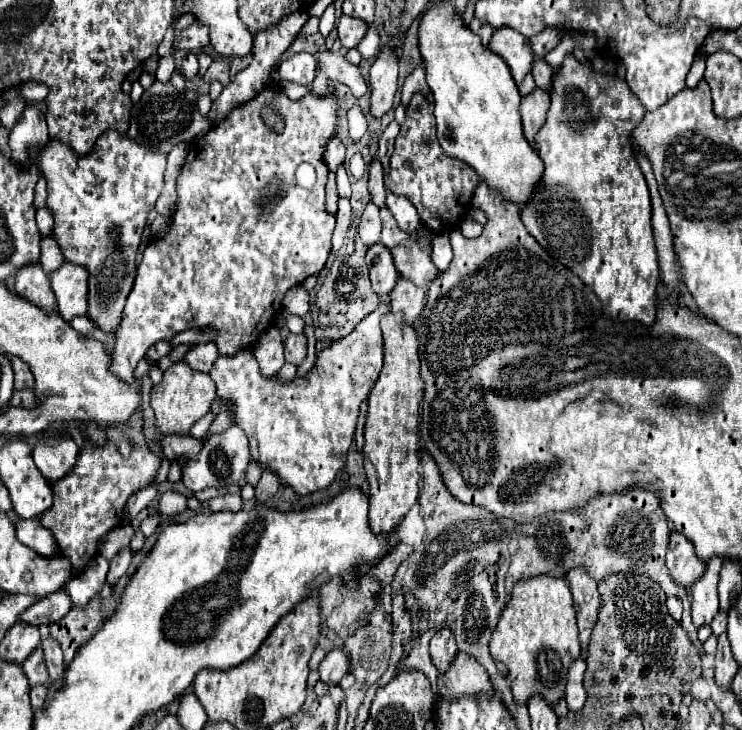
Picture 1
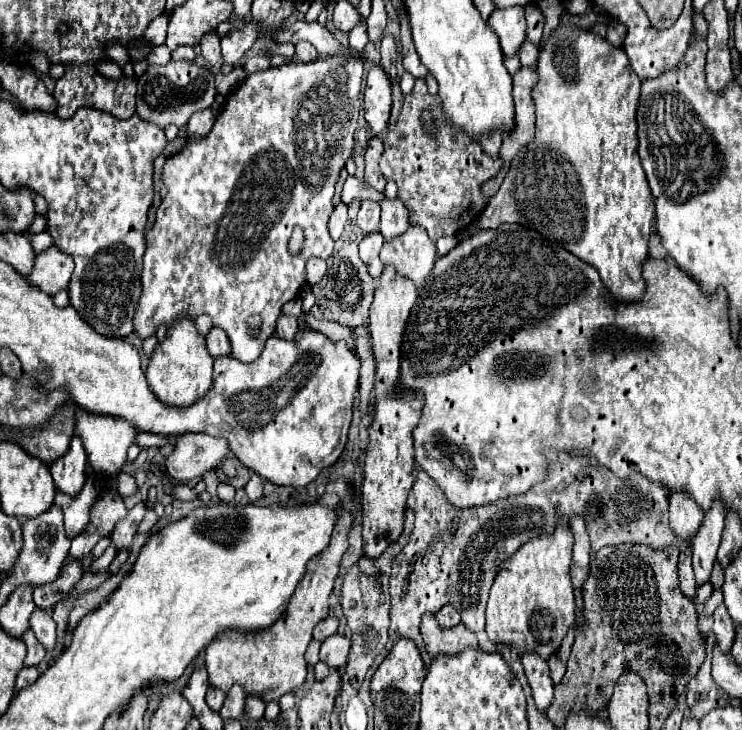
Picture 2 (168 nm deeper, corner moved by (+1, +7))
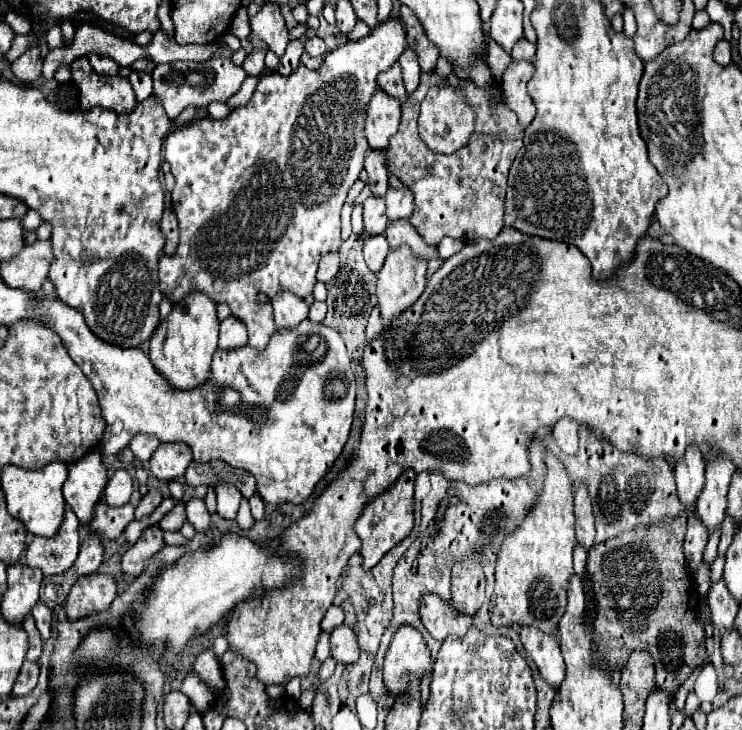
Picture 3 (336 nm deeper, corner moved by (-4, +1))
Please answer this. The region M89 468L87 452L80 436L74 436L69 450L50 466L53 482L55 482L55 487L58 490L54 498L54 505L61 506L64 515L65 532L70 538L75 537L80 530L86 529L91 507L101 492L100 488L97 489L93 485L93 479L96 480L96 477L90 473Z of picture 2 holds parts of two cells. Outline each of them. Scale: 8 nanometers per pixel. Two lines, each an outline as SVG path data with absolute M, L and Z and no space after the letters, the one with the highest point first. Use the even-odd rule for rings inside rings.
M74 436L69 450L52 463L50 471L57 490L75 497L85 486L89 468L83 440L80 436Z
M89 472L85 486L75 497L70 497L69 494L62 493L59 490L56 491L54 505L61 506L65 532L70 538L75 537L80 530L86 529L91 507L101 492L100 488L97 489L93 485L93 479L96 480L95 475Z

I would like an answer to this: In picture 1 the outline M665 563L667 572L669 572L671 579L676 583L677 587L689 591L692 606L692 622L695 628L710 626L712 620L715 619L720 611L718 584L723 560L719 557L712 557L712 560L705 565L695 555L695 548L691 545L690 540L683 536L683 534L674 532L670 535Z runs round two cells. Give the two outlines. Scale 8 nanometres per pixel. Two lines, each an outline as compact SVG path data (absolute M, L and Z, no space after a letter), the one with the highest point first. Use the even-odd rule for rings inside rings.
M679 532L670 535L665 563L667 572L677 587L688 591L704 577L706 570L706 565L695 555L690 540Z
M712 557L712 560L706 564L704 577L689 591L692 622L697 629L701 626L710 626L712 620L719 614L718 584L722 565L721 558Z

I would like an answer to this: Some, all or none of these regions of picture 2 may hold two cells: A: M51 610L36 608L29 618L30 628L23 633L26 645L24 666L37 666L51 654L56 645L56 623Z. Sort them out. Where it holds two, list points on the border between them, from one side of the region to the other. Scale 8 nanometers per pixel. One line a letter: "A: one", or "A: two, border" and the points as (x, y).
A: two, border (30, 628), (38, 641), (48, 653)

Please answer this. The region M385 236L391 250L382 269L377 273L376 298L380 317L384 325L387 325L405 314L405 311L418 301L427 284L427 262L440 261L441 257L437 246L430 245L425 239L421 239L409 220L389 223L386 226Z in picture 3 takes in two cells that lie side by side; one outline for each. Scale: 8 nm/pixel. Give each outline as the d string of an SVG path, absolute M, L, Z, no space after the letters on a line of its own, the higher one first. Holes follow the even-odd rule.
M409 220L393 221L386 226L385 236L391 250L406 246L412 255L428 261L440 261L437 246L426 243Z
M406 246L390 250L386 262L383 263L382 269L377 273L377 307L384 325L398 319L400 315L405 314L405 311L418 301L427 284L426 268L426 260L412 255L412 252Z

